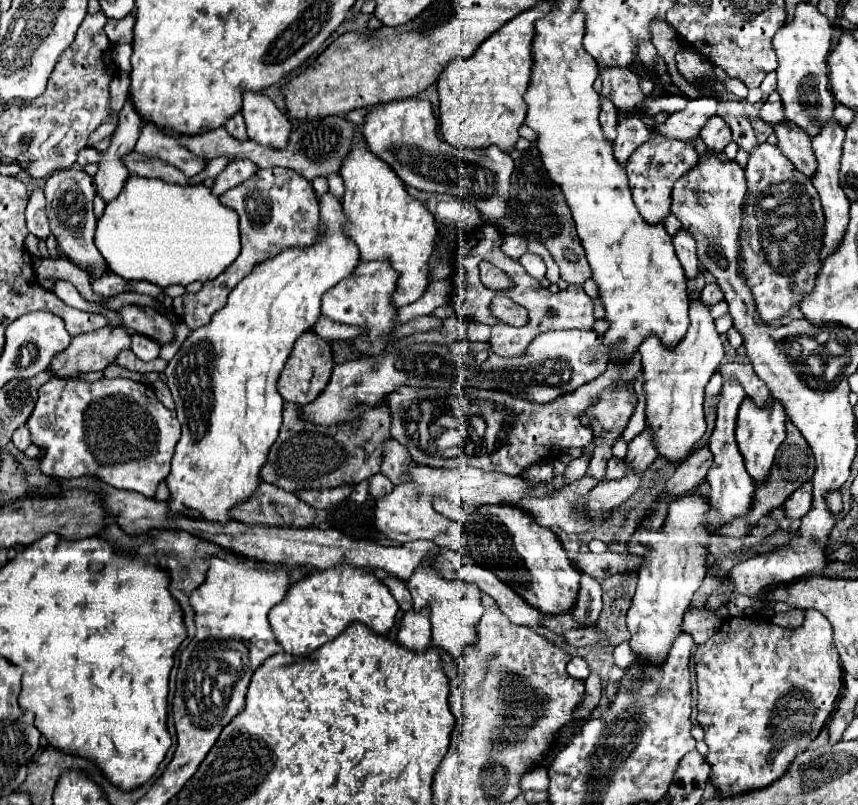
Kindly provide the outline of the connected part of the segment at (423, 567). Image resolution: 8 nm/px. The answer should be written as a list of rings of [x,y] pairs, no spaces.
[[[429,556],[425,562],[417,566],[413,576],[407,580],[407,588],[413,596],[413,608],[421,610],[423,606],[431,606],[431,626],[433,626],[433,640],[431,644],[437,648],[443,648],[455,656],[455,660],[461,664],[463,650],[469,646],[475,638],[475,626],[483,614],[481,596],[475,584],[459,582],[459,580],[447,580],[441,576],[441,572],[435,566],[435,560]]]

